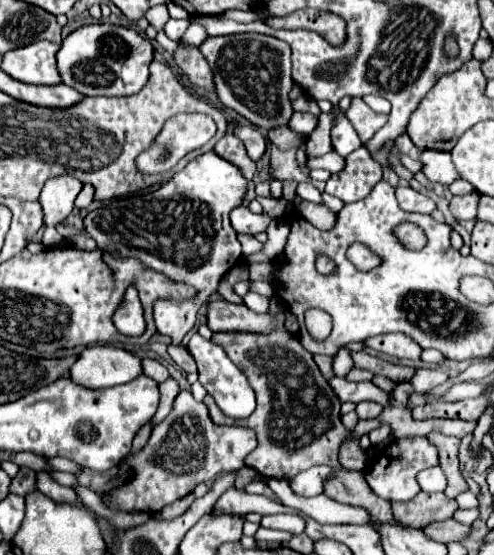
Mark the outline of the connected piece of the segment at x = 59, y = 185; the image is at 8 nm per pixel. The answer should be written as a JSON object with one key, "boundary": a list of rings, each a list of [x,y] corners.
{"boundary":[[[56,177],[46,181],[38,199],[44,213],[44,235],[42,235],[44,247],[62,241],[62,237],[56,231],[56,225],[68,217],[80,189],[82,185],[74,177]]]}

